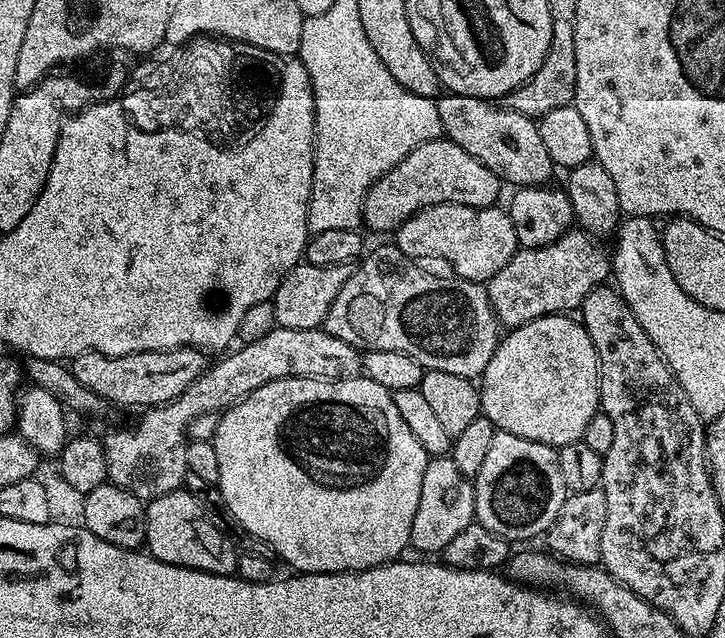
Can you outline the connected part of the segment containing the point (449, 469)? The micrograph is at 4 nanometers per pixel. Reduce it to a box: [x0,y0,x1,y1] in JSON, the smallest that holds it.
[410,455,476,553]

